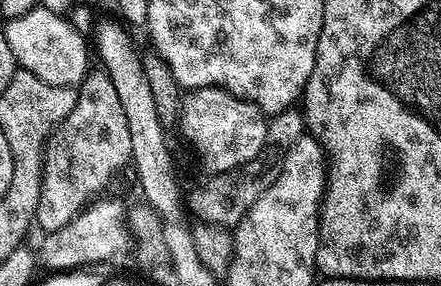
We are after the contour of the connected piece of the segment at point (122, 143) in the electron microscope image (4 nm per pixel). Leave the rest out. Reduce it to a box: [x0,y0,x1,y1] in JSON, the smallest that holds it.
[35,68,133,232]

